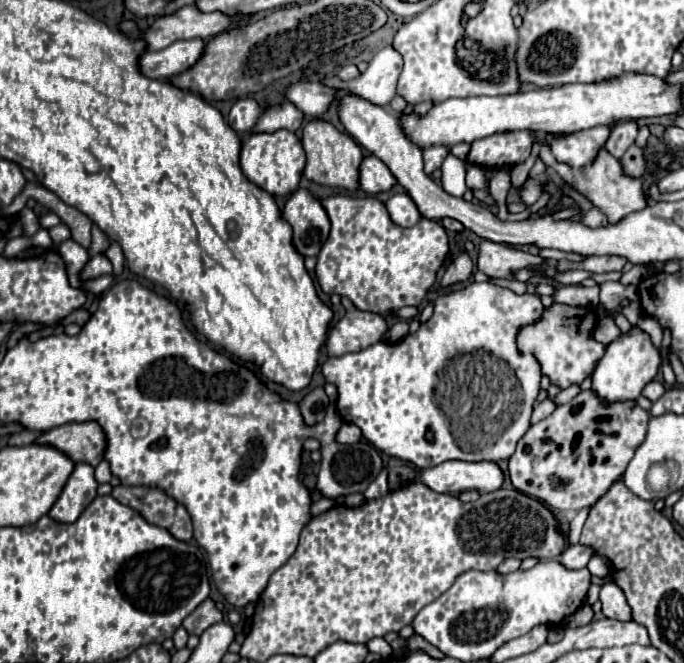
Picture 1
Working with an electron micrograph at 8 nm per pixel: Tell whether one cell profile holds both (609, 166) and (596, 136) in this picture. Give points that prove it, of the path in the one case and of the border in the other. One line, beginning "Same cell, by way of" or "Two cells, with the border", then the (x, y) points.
Two cells, with the border (548, 142), (553, 157), (559, 163), (564, 163), (574, 170), (592, 165), (597, 160), (599, 151), (605, 148)

